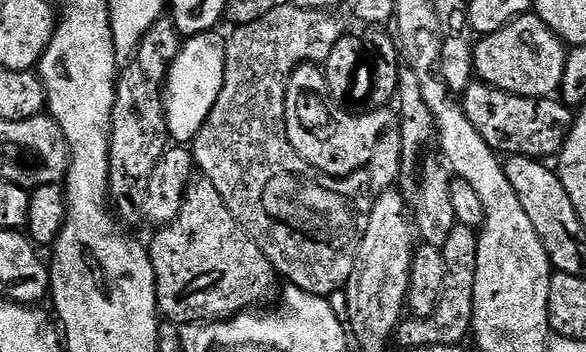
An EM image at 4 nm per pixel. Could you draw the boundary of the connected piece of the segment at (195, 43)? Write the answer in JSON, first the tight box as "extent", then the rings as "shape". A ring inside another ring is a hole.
{"extent":[163,32,227,143],"shape":[[[212,32],[188,37],[180,45],[178,56],[171,61],[171,70],[167,73],[167,89],[163,95],[163,103],[165,104],[165,116],[167,117],[167,132],[176,143],[194,143],[197,132],[201,132],[209,112],[213,112],[213,104],[217,104],[217,96],[221,96],[221,84],[225,80],[227,44],[222,37],[219,39],[217,35],[218,33]]]}

